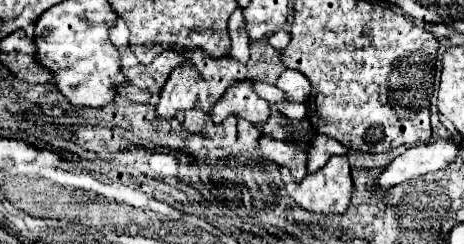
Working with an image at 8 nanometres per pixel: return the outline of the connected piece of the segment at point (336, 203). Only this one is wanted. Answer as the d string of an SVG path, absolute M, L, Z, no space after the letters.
M346 156L330 158L324 168L320 168L314 174L304 176L302 184L296 184L296 180L292 180L292 176L288 176L288 172L282 172L282 180L284 180L284 184L290 184L290 190L288 190L290 198L300 208L304 208L308 212L316 212L316 214L344 214L350 204L350 196L352 196L352 188L354 188Z

